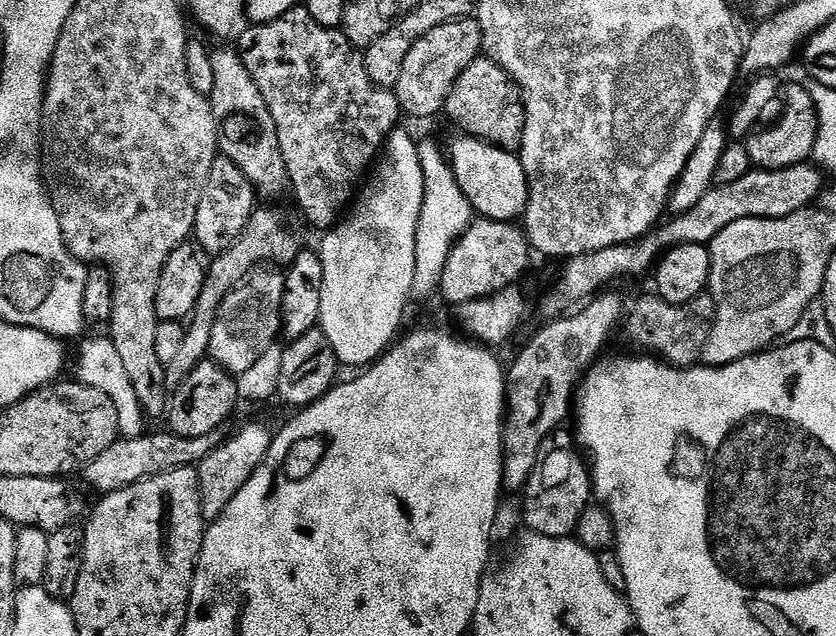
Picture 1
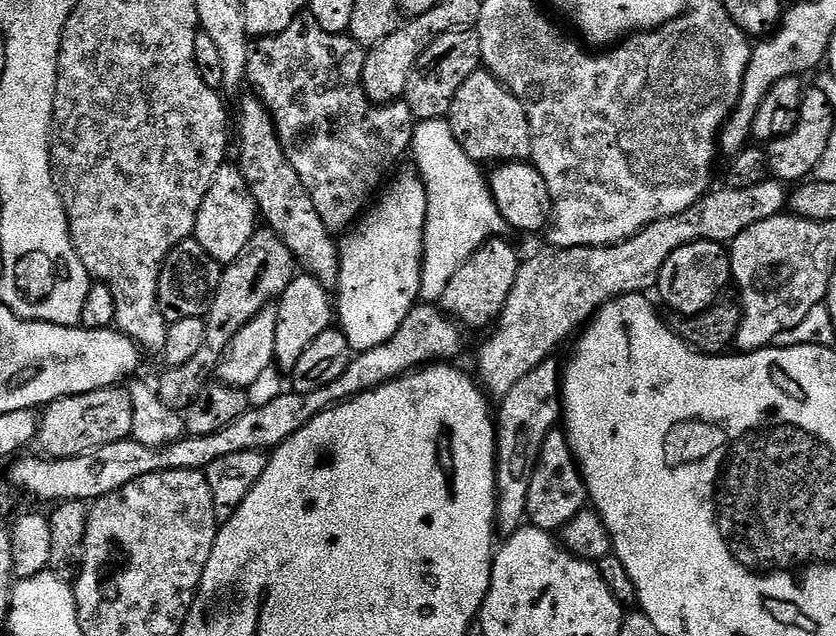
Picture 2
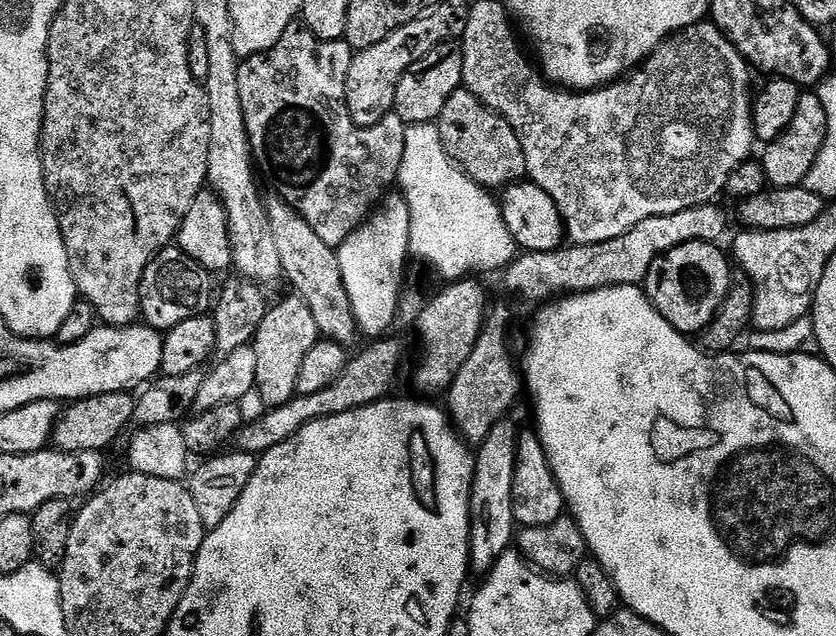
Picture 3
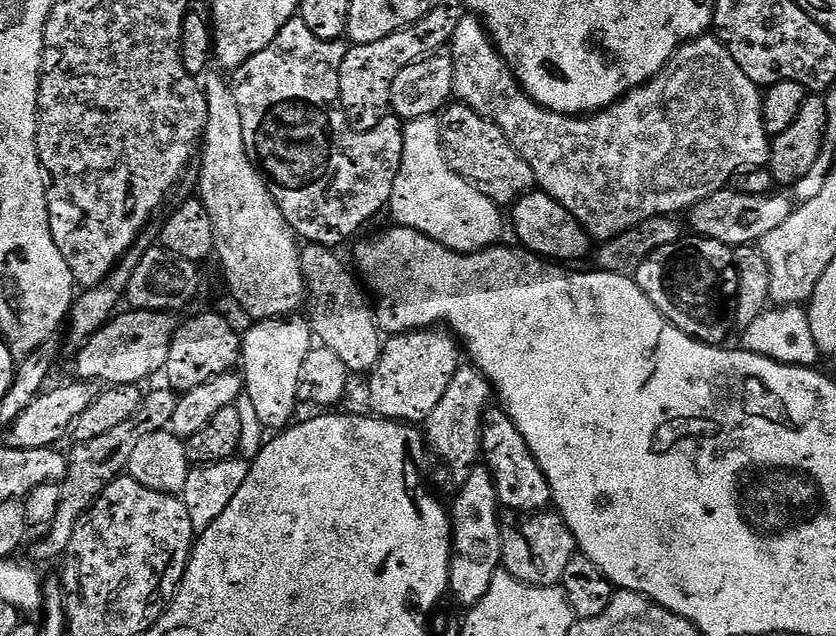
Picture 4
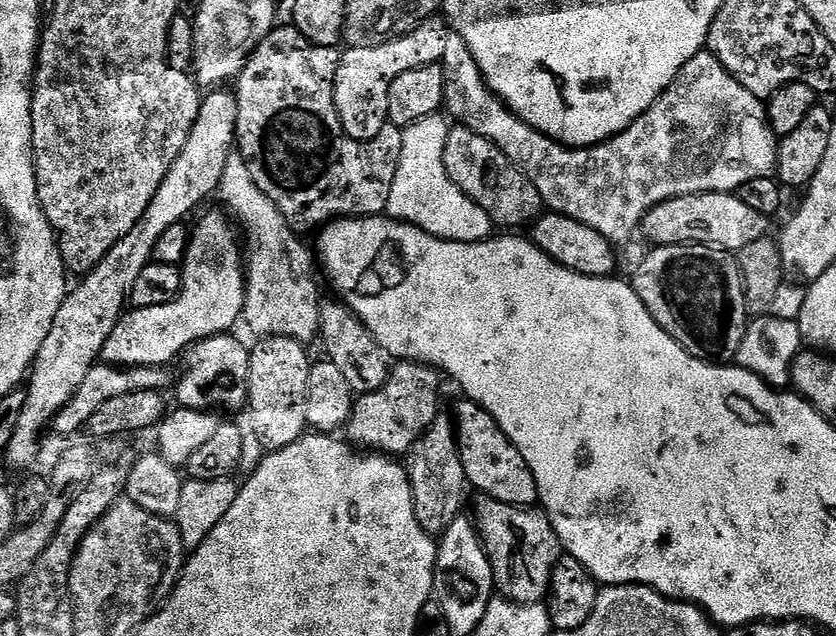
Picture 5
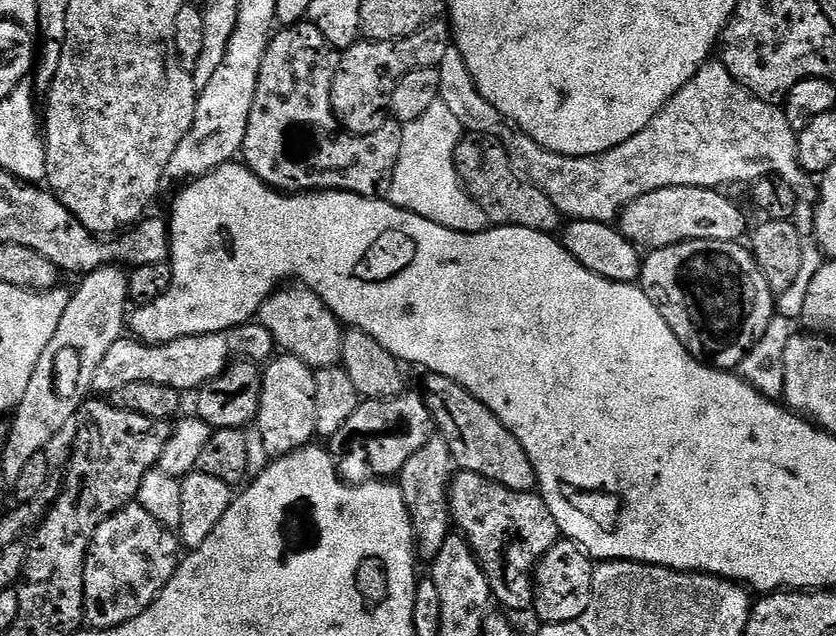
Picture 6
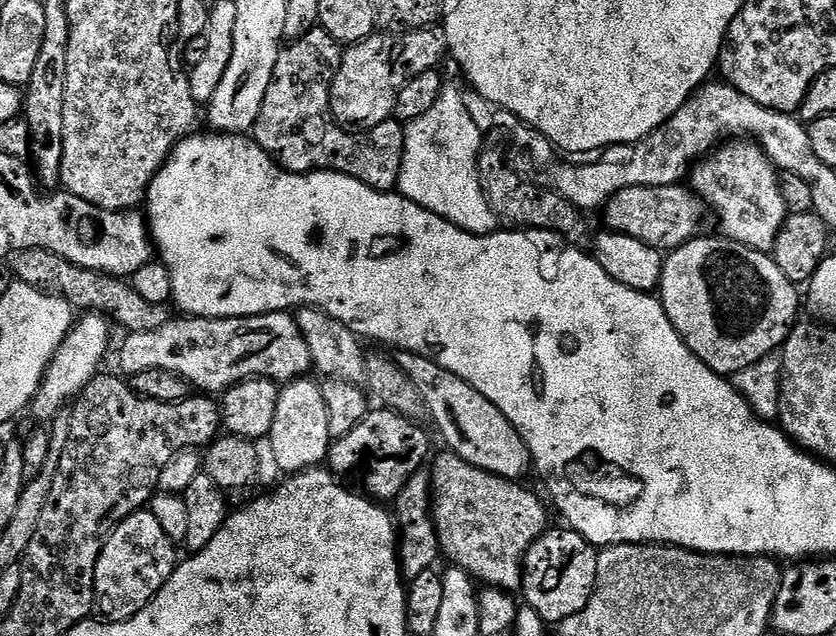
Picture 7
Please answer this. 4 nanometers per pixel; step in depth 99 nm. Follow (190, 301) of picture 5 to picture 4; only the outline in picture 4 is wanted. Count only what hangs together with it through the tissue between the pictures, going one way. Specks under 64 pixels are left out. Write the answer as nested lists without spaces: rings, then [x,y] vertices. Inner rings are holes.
[[[128,310],[125,316],[119,316],[109,320],[81,347],[85,348],[76,356],[76,372],[81,381],[99,382],[104,386],[140,384],[155,372],[156,375],[163,373],[177,321],[172,321],[175,319],[166,312]]]

